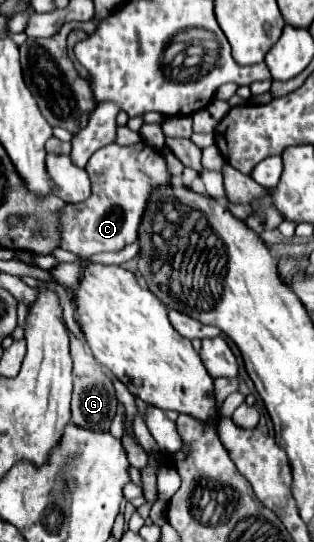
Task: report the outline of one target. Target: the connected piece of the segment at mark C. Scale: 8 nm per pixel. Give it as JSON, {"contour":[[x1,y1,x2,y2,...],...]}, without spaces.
{"contour":[[144,140,132,146,108,144,96,150,86,170,92,180,92,196,80,204,66,204,60,212,60,248,90,258,100,252,118,252,124,246,136,242,142,210,150,192,156,186,170,182,166,162,162,154,150,148]]}

